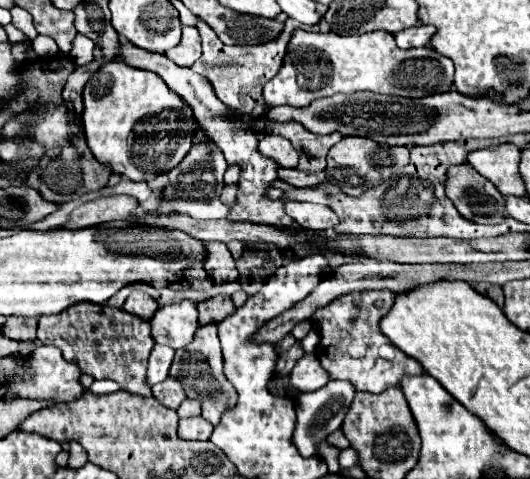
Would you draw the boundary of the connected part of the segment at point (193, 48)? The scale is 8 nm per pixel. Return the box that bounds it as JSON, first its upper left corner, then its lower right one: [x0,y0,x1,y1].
[165,26,201,66]

